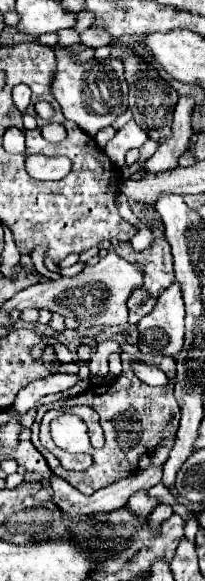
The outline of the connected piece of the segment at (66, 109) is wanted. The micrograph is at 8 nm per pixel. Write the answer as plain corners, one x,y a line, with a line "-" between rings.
54,48
56,52
56,72
52,80
52,96
62,108
64,118
74,120
88,136
96,136
96,132
104,126
110,126
122,112
128,110
128,84
124,80
124,66
118,58
108,56
104,60
88,60
84,64
76,64
78,52
72,48

